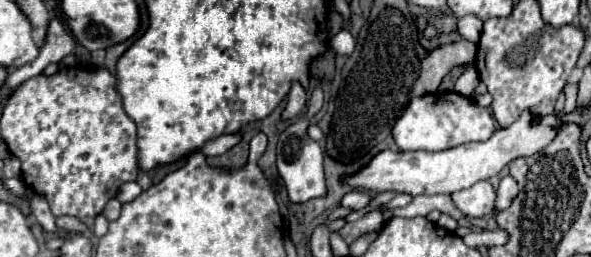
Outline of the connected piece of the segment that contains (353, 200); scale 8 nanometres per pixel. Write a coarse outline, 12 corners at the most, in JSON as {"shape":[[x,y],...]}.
{"shape":[[351,191],[341,199],[347,209],[363,209],[371,201],[365,191]]}

